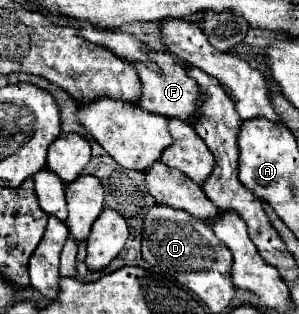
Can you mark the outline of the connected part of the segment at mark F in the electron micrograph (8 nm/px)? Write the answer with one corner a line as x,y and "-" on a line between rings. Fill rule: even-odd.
153,50
151,62
155,62
159,70
151,70
143,62
135,62
137,74
141,78
141,90
143,90
137,104
147,112
155,112
155,114
161,114
165,118
179,118
183,122
189,122
191,116
195,116
195,112
199,110
199,104
201,104
197,82
187,76
185,66
181,66
181,62
175,60
175,56
169,54
169,52

